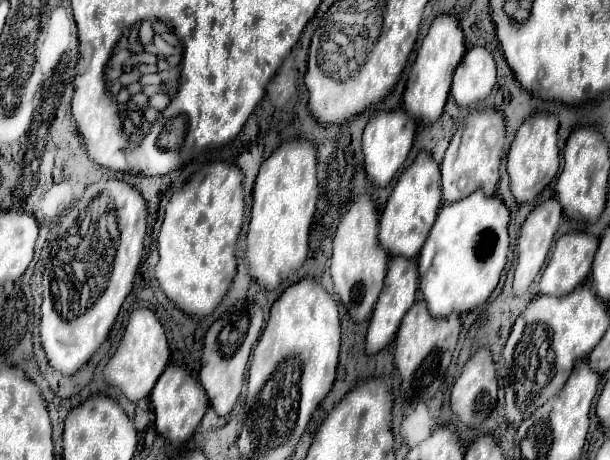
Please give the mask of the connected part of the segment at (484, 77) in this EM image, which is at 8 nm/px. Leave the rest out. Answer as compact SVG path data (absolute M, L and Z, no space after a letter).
M474 46L464 54L462 62L458 64L450 94L458 106L468 108L476 102L486 100L494 84L496 84L496 62L492 54L482 46Z

